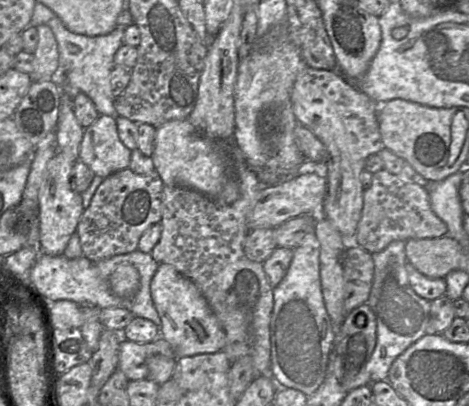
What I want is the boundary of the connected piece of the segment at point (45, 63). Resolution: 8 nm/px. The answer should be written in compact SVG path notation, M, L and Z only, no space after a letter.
M47 25L36 27L38 44L34 52L35 69L30 74L34 81L53 81L58 87L63 87L65 77L56 75L59 68L59 51L53 31Z

